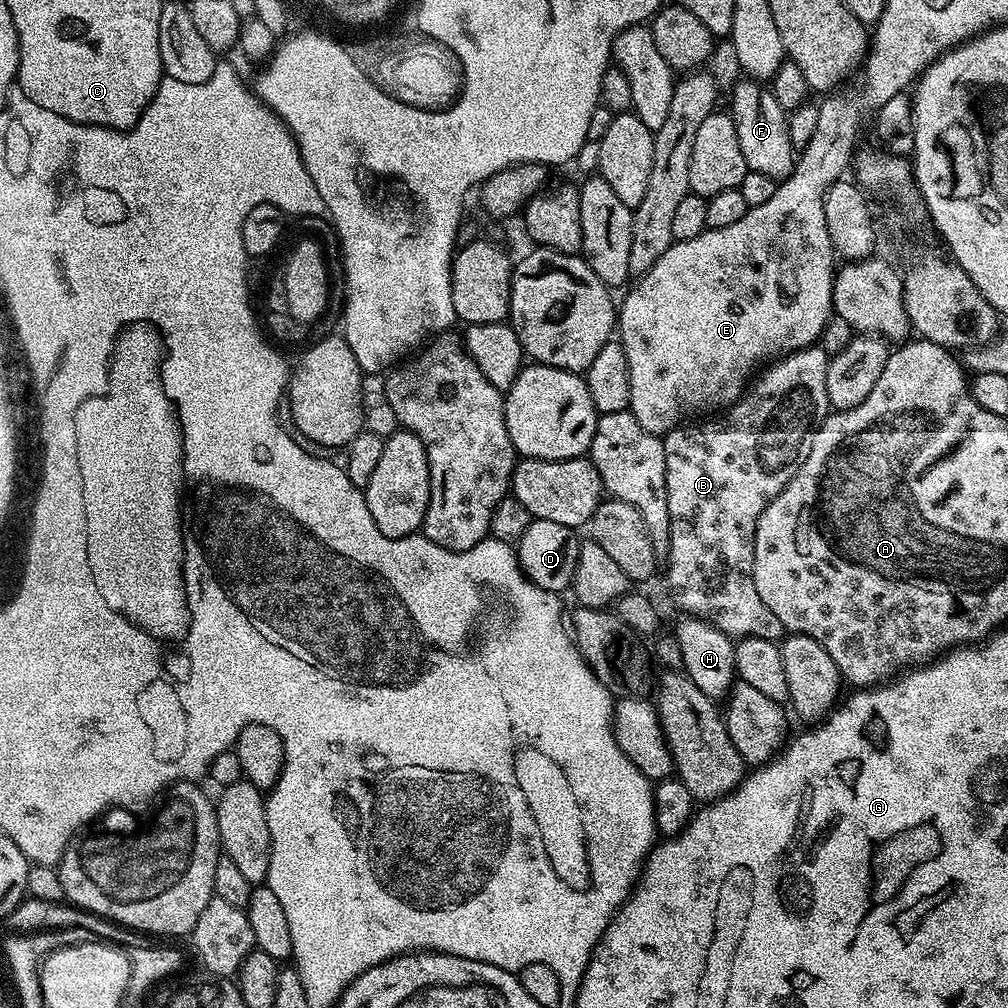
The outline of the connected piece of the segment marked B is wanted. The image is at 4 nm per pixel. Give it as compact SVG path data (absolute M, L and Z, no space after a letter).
M819 346L781 356L769 363L751 381L744 395L723 414L685 423L663 437L666 502L670 510L666 561L668 588L672 591L673 602L681 608L681 613L708 620L727 636L757 636L779 641L785 635L786 629L782 622L778 622L775 614L770 614L766 602L758 598L758 586L754 586L752 563L756 523L762 510L766 510L766 506L790 482L790 478L794 478L802 462L806 462L806 454L810 454L810 446L814 442L814 429L829 414L830 405L826 394L829 359Z

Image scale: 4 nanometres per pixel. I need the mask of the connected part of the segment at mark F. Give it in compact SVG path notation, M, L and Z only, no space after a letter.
M741 78L730 93L732 108L730 115L736 123L738 130L738 146L742 146L742 158L746 158L746 166L749 172L766 174L766 178L774 178L778 182L785 180L792 169L796 167L798 159L797 153L790 142L790 130L788 129L788 118L782 106L778 106L778 98L774 98L771 87L765 86L759 80L751 78Z

